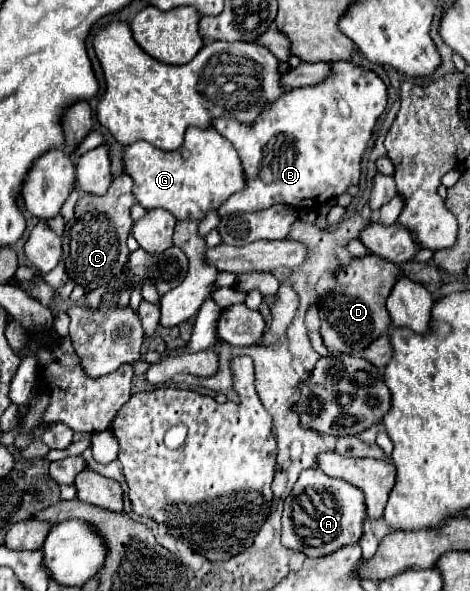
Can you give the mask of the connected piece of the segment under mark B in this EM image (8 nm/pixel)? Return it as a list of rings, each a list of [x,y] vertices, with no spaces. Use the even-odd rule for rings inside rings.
[[[332,62],[328,80],[316,86],[300,88],[292,98],[280,96],[276,102],[268,104],[250,126],[234,118],[214,118],[212,126],[234,144],[246,178],[244,188],[232,194],[224,206],[220,206],[220,216],[266,210],[274,204],[290,204],[298,210],[310,210],[330,198],[338,198],[350,184],[358,184],[362,154],[368,146],[378,116],[386,108],[386,102],[386,84],[372,70],[352,62]]]

